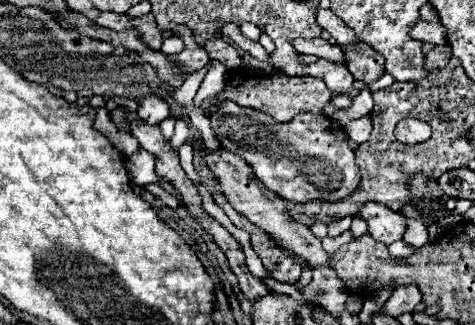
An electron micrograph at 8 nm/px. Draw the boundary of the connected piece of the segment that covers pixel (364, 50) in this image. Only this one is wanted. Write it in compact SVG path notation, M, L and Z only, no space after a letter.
M361 43L359 47L343 49L343 51L347 57L347 69L353 73L355 79L365 81L365 83L373 83L375 79L379 79L383 75L383 67L381 67L383 59L369 45Z

